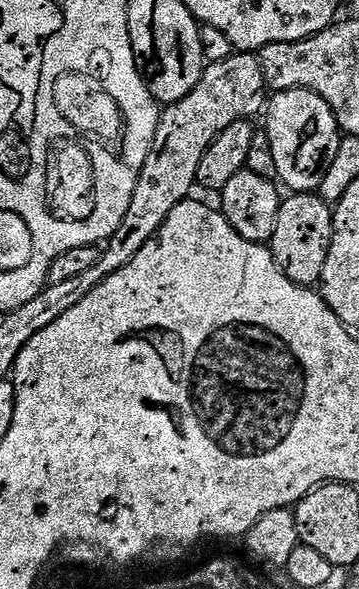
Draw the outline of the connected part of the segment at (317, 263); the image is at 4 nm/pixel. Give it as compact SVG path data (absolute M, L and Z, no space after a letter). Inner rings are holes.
M296 192L281 201L268 246L274 263L289 280L298 286L310 288L321 281L327 262L329 236L330 210L327 203L315 193Z

